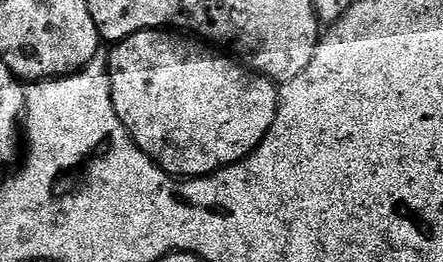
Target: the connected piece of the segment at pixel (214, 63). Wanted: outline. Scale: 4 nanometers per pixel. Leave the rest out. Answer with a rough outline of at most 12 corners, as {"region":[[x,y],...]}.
{"region":[[166,29],[110,47],[113,108],[167,174],[259,147],[272,79]]}

